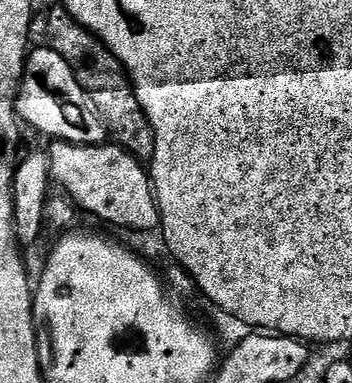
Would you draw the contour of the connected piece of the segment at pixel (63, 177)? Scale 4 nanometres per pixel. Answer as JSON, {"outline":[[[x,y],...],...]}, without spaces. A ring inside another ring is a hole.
{"outline":[[[66,140],[51,143],[48,151],[50,153],[50,175],[53,183],[63,188],[65,195],[79,209],[84,208],[91,212],[98,220],[107,220],[118,228],[127,228],[130,232],[150,232],[159,227],[160,217],[158,215],[158,197],[154,194],[154,184],[150,180],[147,165],[136,159],[136,157],[113,142],[101,144],[69,144]]]}

